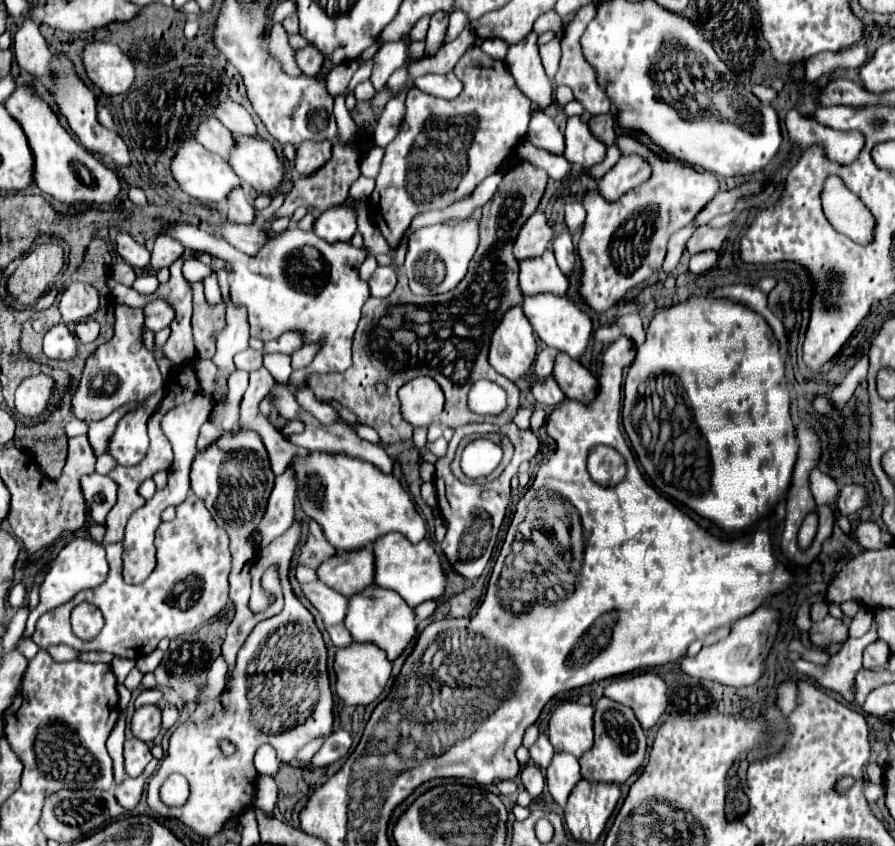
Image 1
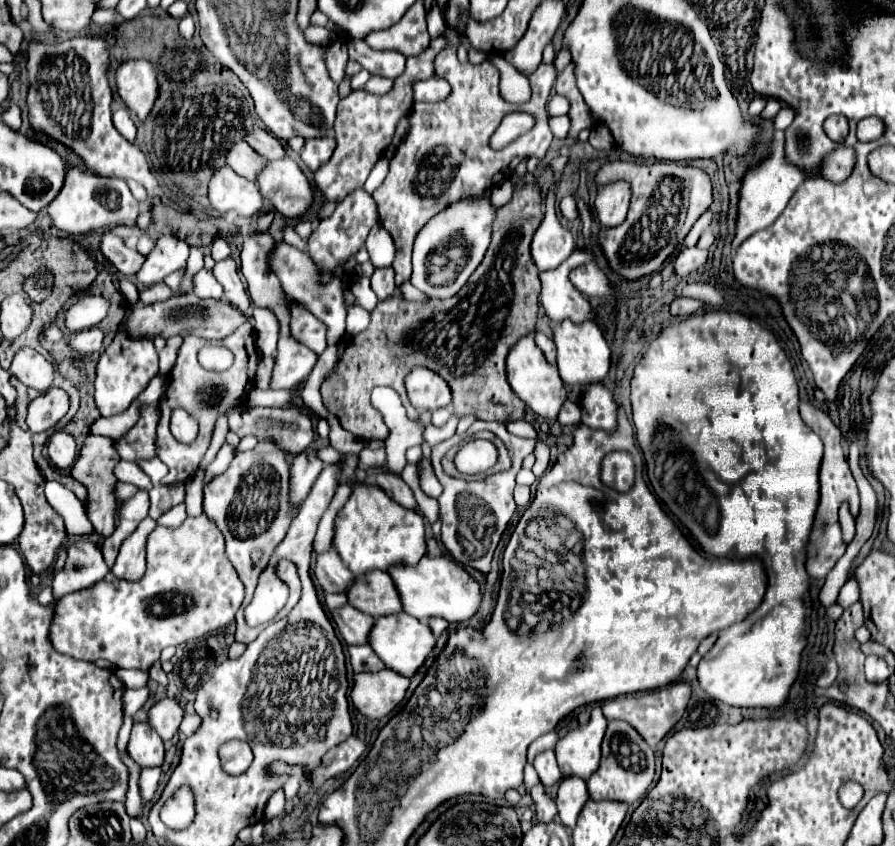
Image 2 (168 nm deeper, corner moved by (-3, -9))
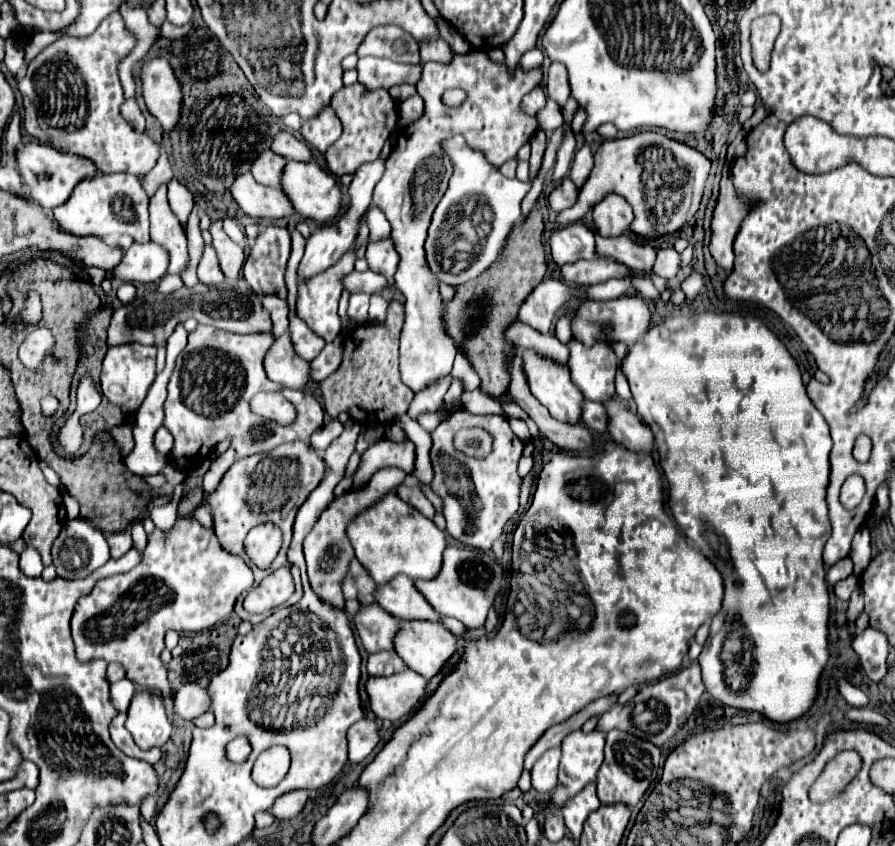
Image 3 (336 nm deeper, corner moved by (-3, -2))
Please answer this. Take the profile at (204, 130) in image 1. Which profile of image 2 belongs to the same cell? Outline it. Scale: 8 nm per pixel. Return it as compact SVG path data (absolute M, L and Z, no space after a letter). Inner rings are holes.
M245 141L237 143L227 155L227 165L231 165L233 171L237 171L241 177L247 177L249 181L257 179L257 173L261 173L265 163L267 161L259 153L255 153Z

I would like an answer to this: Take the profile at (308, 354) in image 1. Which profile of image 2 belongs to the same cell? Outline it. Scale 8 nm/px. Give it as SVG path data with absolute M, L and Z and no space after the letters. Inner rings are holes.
M279 243L275 247L275 251L271 253L271 269L281 279L281 285L285 289L285 293L291 299L303 301L303 305L307 305L307 309L327 325L327 341L329 341L329 345L337 343L341 339L341 335L345 333L345 313L347 313L347 305L345 305L347 283L343 281L343 277L337 275L329 283L323 283L325 271L321 267L317 267L307 253L295 249L295 247L287 245L287 243Z

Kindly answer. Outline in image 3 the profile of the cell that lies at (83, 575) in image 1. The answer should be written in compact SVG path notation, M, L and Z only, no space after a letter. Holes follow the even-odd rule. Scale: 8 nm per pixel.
M71 520L63 526L53 546L57 576L79 580L101 568L109 560L109 546L101 530L87 520Z

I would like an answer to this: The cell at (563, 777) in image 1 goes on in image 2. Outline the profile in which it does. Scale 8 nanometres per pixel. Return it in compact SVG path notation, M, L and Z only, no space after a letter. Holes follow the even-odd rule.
M567 777L561 781L555 803L559 809L559 819L563 821L565 827L573 829L577 825L577 817L587 801L589 801L589 793L581 777Z

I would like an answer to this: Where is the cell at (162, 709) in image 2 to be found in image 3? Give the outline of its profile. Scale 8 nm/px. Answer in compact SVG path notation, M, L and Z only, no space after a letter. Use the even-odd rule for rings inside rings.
M185 684L173 696L173 714L181 716L183 720L193 720L205 710L209 710L207 690L197 684Z

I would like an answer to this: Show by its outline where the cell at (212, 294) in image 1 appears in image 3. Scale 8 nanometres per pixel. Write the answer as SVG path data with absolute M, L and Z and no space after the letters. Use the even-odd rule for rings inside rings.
M205 246L205 252L203 252L203 258L199 262L199 268L197 268L197 278L199 282L207 284L207 286L213 286L213 284L221 284L225 278L223 278L223 272L219 270L219 262L217 262L217 254L211 246Z

